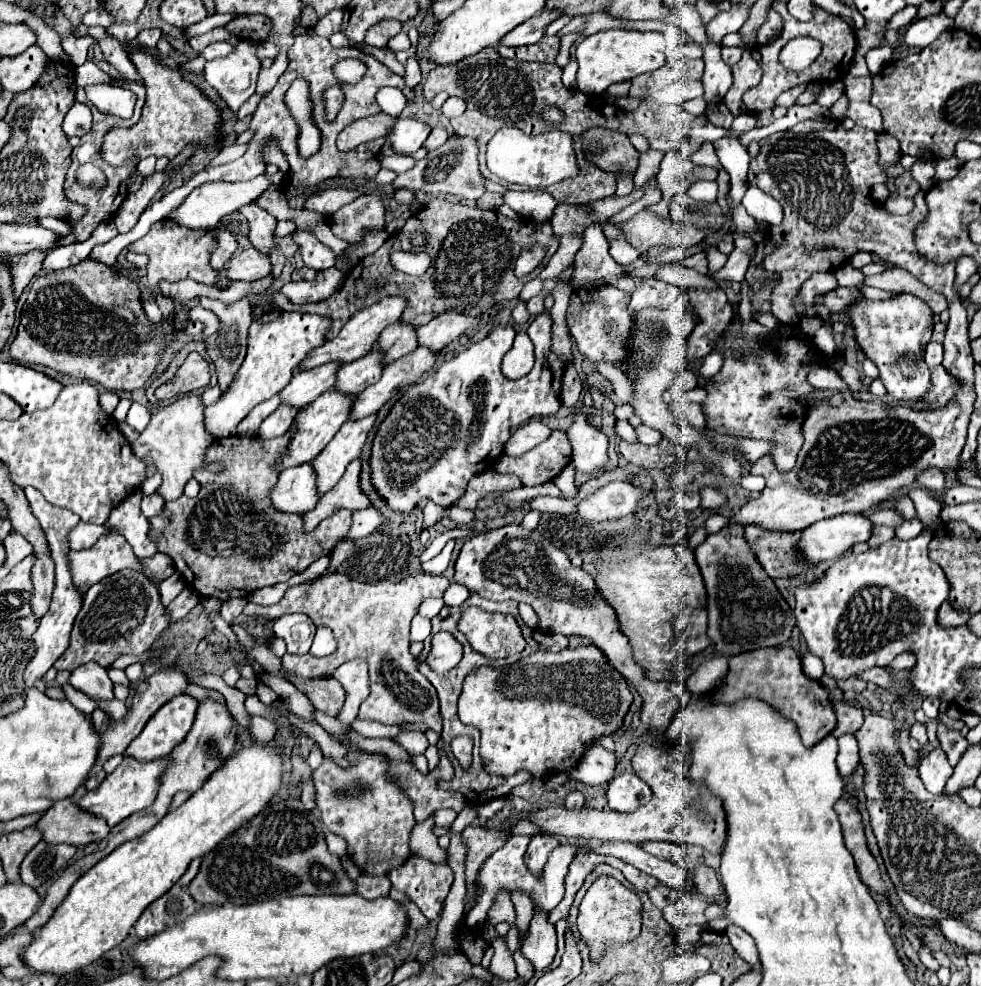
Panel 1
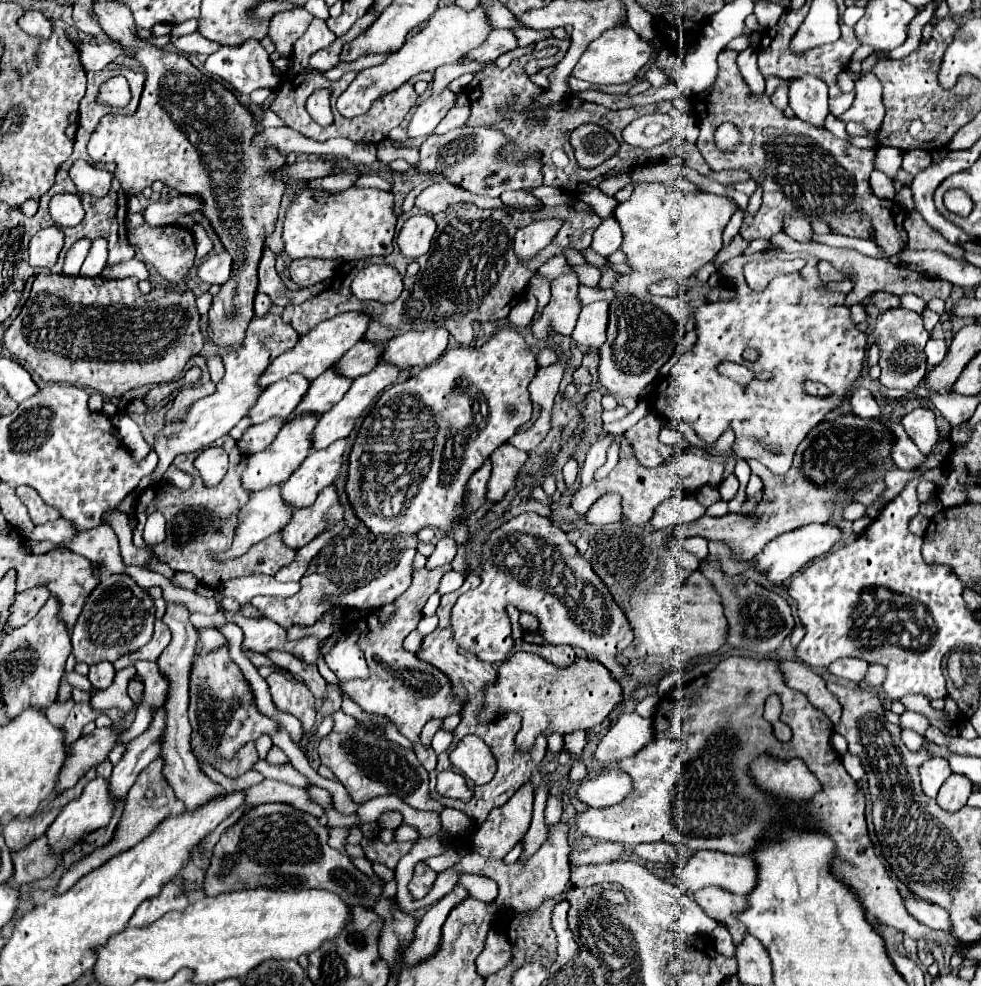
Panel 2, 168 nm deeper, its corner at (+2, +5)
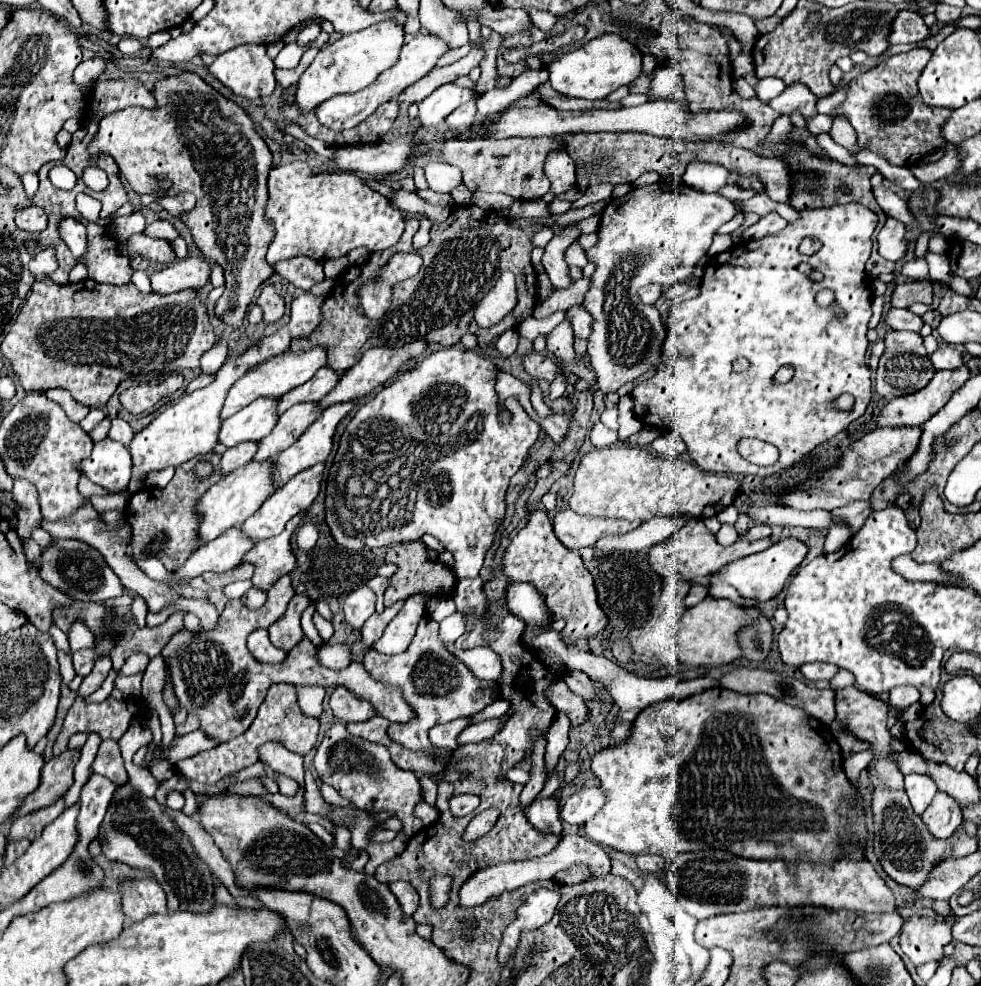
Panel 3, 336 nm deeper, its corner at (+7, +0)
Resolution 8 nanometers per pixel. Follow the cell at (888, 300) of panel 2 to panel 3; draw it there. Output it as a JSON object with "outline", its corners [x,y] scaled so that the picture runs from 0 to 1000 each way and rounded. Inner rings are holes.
{"outline":[[[908,311],[904,317],[902,328],[910,334],[920,334],[920,336],[933,336],[937,338],[937,319],[925,315],[925,313],[914,313]]]}

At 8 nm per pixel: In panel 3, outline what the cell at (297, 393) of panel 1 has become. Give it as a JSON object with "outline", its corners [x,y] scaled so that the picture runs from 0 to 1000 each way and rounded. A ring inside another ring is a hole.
{"outline":[[[264,403],[238,423],[227,427],[223,437],[223,447],[231,453],[238,453],[246,447],[266,447],[266,443],[274,441],[274,437],[282,431],[284,405]]]}

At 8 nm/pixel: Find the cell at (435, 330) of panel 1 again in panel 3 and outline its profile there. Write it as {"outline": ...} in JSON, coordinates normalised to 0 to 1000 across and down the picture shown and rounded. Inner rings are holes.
{"outline":[[[419,346],[407,354],[401,354],[401,352],[380,352],[380,354],[374,354],[368,362],[368,366],[364,370],[360,370],[360,374],[352,376],[350,382],[346,384],[346,388],[341,390],[341,395],[327,405],[327,413],[337,413],[341,409],[348,409],[348,407],[360,407],[360,405],[372,405],[376,399],[380,399],[380,395],[397,388],[405,378],[407,374],[417,366],[417,364],[423,364],[423,362],[429,362],[431,358],[435,358],[437,354],[437,348],[435,346]]]}

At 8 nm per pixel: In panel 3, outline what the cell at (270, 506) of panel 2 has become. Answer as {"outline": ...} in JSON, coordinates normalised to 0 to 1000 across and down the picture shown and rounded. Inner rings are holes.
{"outline":[[[235,534],[221,547],[207,553],[201,561],[197,561],[189,569],[189,573],[178,579],[178,583],[182,587],[195,587],[209,579],[229,581],[242,575],[244,569],[250,565],[250,561],[258,557],[258,553],[260,549],[254,547],[250,541],[246,541],[244,534]]]}

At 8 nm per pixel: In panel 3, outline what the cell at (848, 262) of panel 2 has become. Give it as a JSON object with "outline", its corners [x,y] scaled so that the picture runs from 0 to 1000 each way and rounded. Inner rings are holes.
{"outline":[[[925,285],[918,289],[912,289],[910,299],[908,299],[908,309],[910,311],[929,311],[931,307],[939,305],[949,309],[949,285]]]}

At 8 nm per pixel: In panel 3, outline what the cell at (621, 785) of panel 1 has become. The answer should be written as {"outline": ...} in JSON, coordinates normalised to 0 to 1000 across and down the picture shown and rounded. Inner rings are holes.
{"outline":[[[592,798],[578,808],[572,818],[572,831],[582,837],[594,837],[617,818],[617,802],[613,798]]]}

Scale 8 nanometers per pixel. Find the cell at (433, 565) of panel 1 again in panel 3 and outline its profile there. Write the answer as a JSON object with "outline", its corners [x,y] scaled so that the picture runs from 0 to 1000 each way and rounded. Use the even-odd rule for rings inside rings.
{"outline":[[[382,584],[374,589],[373,593],[383,602],[383,615],[382,620],[384,622],[388,622],[392,615],[391,615],[391,599],[397,593],[397,586],[391,586],[388,584]]]}

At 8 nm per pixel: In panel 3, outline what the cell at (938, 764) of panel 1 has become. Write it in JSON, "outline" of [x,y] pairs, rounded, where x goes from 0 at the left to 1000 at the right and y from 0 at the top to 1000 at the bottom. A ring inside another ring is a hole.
{"outline":[[[927,784],[927,786],[923,786],[923,802],[929,810],[933,825],[941,825],[955,804],[955,796],[953,796],[951,788],[947,788],[947,786]]]}

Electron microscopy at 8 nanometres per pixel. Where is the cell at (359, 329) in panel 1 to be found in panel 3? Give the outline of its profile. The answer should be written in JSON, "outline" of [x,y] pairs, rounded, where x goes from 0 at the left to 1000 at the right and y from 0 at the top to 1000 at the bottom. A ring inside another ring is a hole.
{"outline":[[[323,350],[319,354],[313,354],[313,356],[305,356],[305,358],[299,358],[299,356],[291,356],[282,362],[276,362],[272,364],[270,368],[262,370],[262,374],[256,374],[254,378],[250,378],[250,382],[246,382],[246,386],[242,386],[238,390],[238,395],[233,395],[231,399],[231,405],[229,405],[229,411],[227,411],[227,425],[240,421],[242,417],[246,417],[248,413],[252,413],[254,409],[258,409],[262,403],[268,403],[268,401],[274,401],[274,403],[288,403],[293,397],[309,390],[311,386],[315,386],[323,374],[331,372],[333,370],[333,354]]]}

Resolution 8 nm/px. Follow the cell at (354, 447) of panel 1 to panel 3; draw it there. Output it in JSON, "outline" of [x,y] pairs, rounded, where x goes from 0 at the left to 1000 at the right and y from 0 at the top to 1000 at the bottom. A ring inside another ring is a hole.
{"outline":[[[323,470],[323,472],[319,472],[319,474],[315,474],[315,476],[307,478],[307,480],[303,480],[301,484],[297,484],[286,496],[282,496],[282,498],[266,512],[266,516],[264,516],[260,522],[256,522],[256,524],[246,532],[246,539],[248,539],[250,543],[254,543],[256,547],[260,547],[260,549],[266,549],[266,547],[278,545],[280,541],[286,541],[286,539],[291,537],[291,530],[293,530],[299,522],[303,522],[307,516],[313,516],[313,514],[321,508],[321,504],[323,504],[325,498],[327,498],[329,480],[331,480],[331,470]]]}

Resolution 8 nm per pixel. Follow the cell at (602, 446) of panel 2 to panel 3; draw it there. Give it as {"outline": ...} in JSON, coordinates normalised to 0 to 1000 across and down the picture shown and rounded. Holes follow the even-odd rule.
{"outline":[[[643,402],[632,403],[631,407],[630,442],[632,446],[637,446],[643,441],[651,438],[655,433],[655,429],[649,425],[649,422],[645,417],[646,409],[643,408],[645,407]]]}

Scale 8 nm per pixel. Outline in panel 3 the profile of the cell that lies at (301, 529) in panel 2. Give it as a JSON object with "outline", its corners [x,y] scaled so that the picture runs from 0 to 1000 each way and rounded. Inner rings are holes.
{"outline":[[[313,518],[303,520],[284,543],[264,549],[250,563],[248,569],[258,569],[258,573],[260,573],[260,581],[258,581],[256,589],[262,597],[272,599],[274,593],[278,593],[278,589],[282,589],[286,583],[299,579],[303,575],[303,565],[297,557],[297,545],[301,543],[303,534],[307,532],[307,528],[311,524],[313,524]]]}

